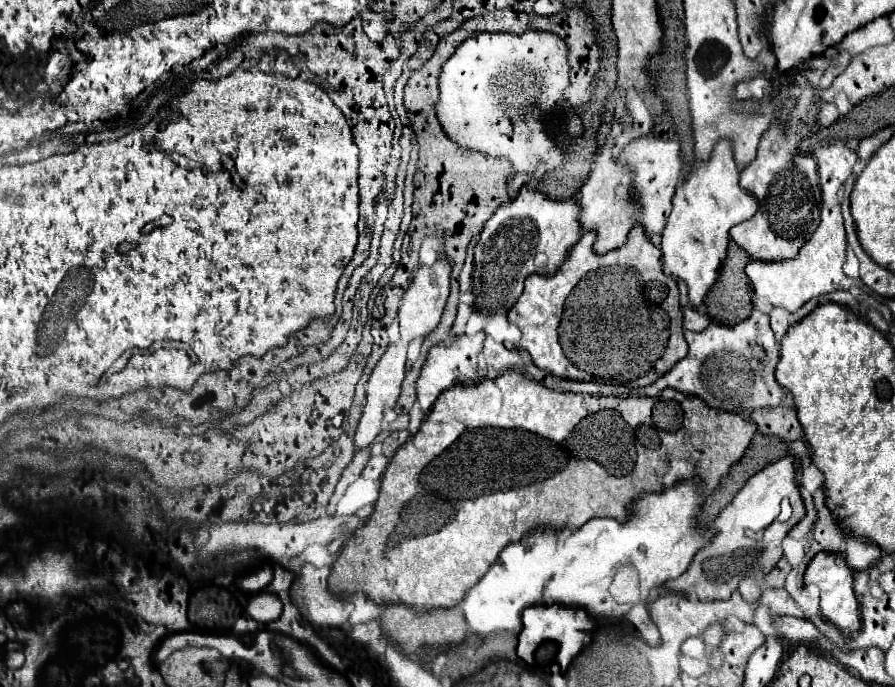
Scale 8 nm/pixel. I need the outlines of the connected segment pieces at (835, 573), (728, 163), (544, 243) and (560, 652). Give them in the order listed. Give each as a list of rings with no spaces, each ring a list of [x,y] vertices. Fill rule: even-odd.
[[[834,553],[816,555],[808,563],[808,569],[804,571],[804,585],[816,583],[820,587],[820,615],[844,633],[860,631],[860,607],[852,589],[852,579],[854,579],[854,571],[844,561],[838,563]]]
[[[716,143],[712,159],[708,159],[704,167],[696,163],[686,181],[676,189],[672,213],[662,229],[662,263],[668,277],[680,277],[688,285],[688,299],[694,307],[702,303],[718,279],[718,271],[726,259],[730,243],[730,227],[748,221],[756,211],[756,199],[738,185],[738,171],[736,163],[732,163],[732,155],[728,155],[728,143]]]
[[[522,187],[518,195],[502,205],[484,225],[476,249],[472,271],[474,309],[484,313],[508,313],[518,301],[528,275],[552,275],[566,259],[570,247],[580,239],[580,205],[574,199],[552,201],[538,191]],[[544,253],[546,263],[536,265],[536,255]]]
[[[562,605],[528,607],[522,615],[522,625],[516,653],[530,667],[540,667],[544,671],[566,671],[570,661],[584,645],[592,641],[594,633],[598,631],[596,619],[580,613],[580,609],[568,609]]]

